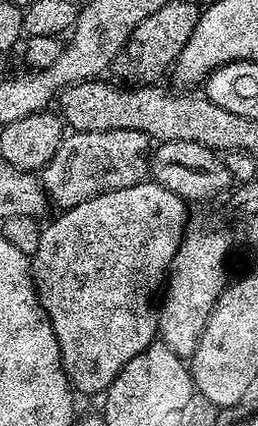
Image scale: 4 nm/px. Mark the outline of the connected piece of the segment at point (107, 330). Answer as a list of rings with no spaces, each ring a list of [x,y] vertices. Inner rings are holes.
[[[143,180],[134,186],[123,187],[122,190],[106,191],[103,194],[87,199],[78,206],[61,211],[40,234],[34,254],[30,256],[30,271],[35,284],[39,302],[50,318],[51,328],[58,342],[60,358],[64,372],[68,376],[71,387],[80,395],[106,392],[114,378],[121,372],[130,359],[137,357],[142,350],[155,343],[159,333],[159,314],[152,314],[148,302],[154,288],[158,286],[160,276],[167,276],[171,271],[174,246],[179,246],[181,238],[188,228],[186,222],[187,203],[174,192],[158,186],[153,180]],[[100,262],[124,262],[128,272],[136,276],[136,290],[144,290],[136,294],[136,306],[131,306],[128,314],[122,318],[102,318],[98,302],[96,310],[88,310],[84,314],[84,298],[80,302],[80,291],[84,294],[84,272],[90,272],[89,289],[100,286]]]

